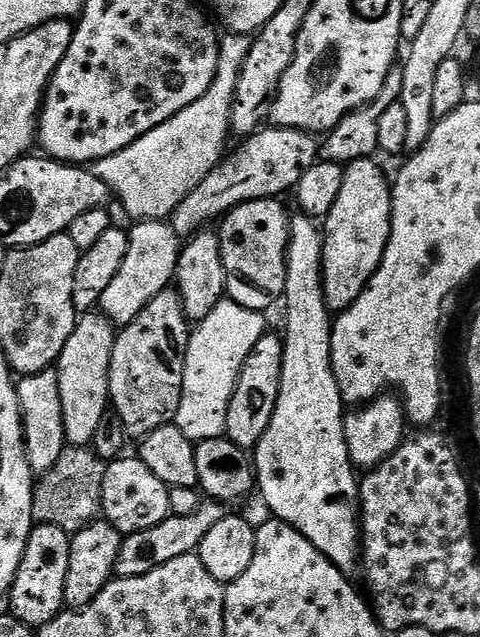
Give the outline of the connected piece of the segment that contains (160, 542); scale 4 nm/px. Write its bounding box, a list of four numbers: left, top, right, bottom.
[114,499,227,577]

